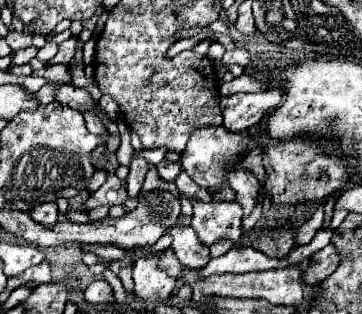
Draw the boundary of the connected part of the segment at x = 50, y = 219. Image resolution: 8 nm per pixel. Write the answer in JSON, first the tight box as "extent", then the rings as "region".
{"extent":[30,202,58,226],"region":[[[44,202],[44,204],[38,204],[34,206],[30,212],[30,218],[40,222],[40,224],[46,224],[46,226],[52,226],[56,224],[58,220],[58,206],[54,202]]]}

